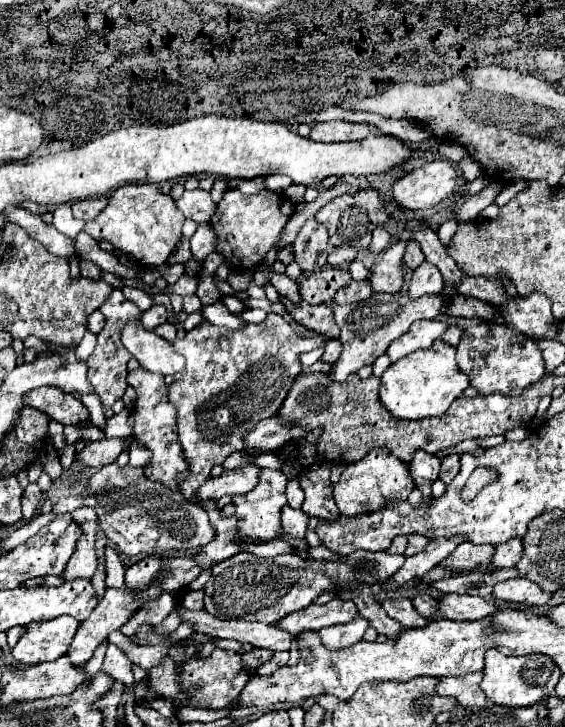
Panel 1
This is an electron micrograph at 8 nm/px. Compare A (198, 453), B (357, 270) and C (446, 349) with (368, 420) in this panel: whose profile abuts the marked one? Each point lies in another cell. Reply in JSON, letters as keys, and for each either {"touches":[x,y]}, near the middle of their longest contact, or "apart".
{"A":{"touches":[287,392]},"B":"apart","C":{"touches":[409,419]}}

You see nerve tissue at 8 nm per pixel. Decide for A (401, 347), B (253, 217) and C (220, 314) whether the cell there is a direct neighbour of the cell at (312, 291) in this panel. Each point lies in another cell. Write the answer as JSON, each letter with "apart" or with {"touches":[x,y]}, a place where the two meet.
{"A":"apart","B":"apart","C":"apart"}

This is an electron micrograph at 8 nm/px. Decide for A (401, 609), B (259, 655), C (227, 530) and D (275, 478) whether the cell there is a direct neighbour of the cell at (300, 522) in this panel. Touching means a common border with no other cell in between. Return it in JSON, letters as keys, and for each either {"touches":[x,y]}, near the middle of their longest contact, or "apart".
{"A":"apart","B":"apart","C":"apart","D":{"touches":[280,518]}}

